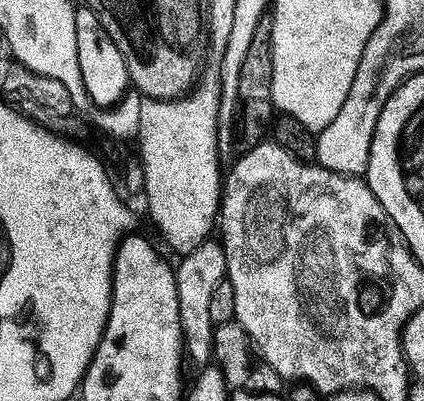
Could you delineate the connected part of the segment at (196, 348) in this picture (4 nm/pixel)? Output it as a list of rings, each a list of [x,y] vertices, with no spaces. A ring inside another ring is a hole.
[[[210,238],[205,244],[199,246],[193,253],[187,253],[180,261],[181,265],[176,265],[177,289],[179,290],[179,318],[181,319],[181,333],[185,335],[188,359],[193,359],[197,366],[205,366],[214,359],[213,354],[213,334],[215,325],[211,320],[210,307],[214,299],[215,290],[221,283],[227,280],[229,271],[227,270],[227,254],[224,244],[216,239]]]

